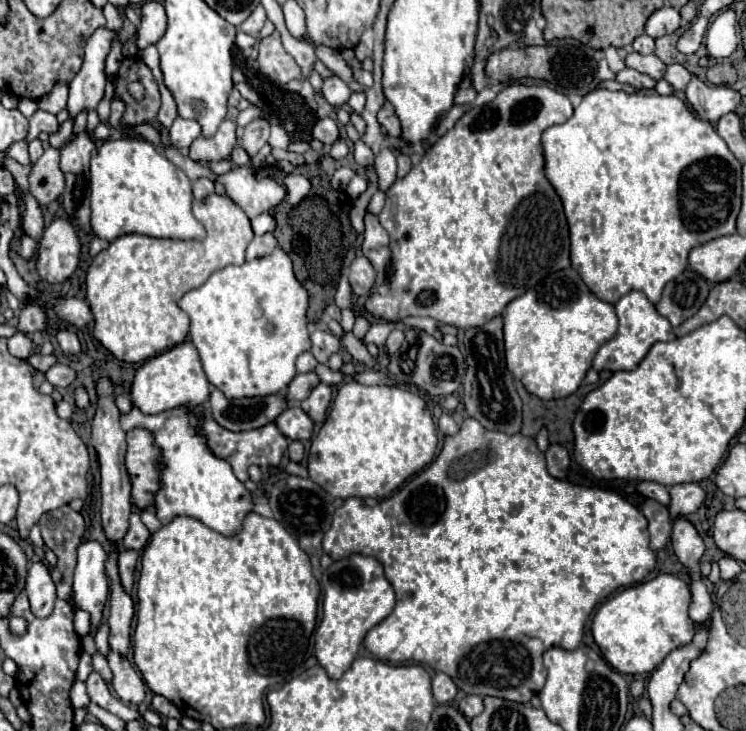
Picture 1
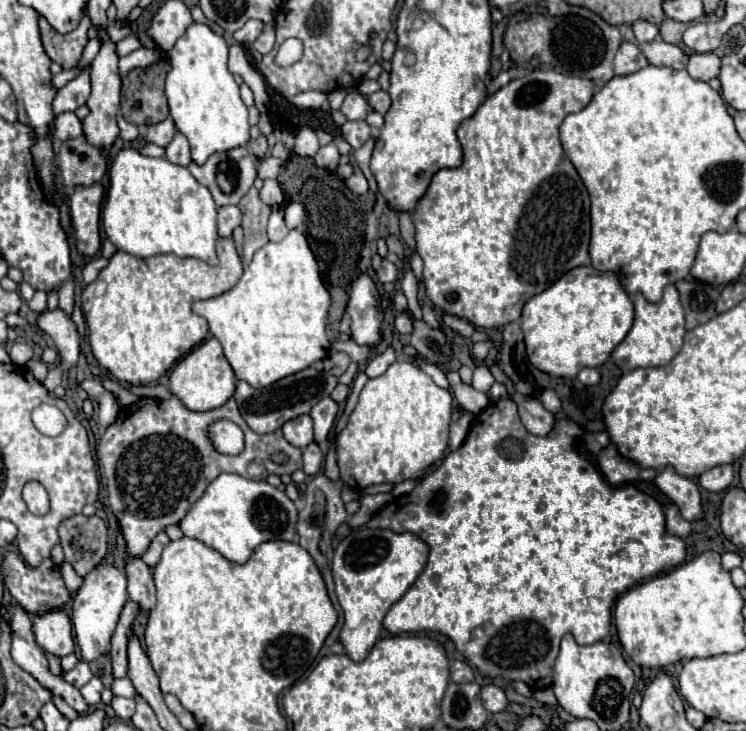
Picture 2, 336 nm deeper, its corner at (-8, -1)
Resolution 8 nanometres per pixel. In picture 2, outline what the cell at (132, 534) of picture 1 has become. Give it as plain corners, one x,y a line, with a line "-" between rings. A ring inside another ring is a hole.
159,532
157,536
155,536
155,540
149,544
149,548
143,552
143,560
145,560
145,564
147,566
155,566
157,562
159,562
159,558
161,558
161,552
163,552
163,548
165,548
165,544
169,542
169,536
165,534
165,532

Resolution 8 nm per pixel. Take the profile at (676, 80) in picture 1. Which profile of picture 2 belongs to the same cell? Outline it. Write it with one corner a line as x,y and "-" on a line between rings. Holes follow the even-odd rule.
691,54
687,72
691,78
707,82
711,78
717,78
719,72
719,58
715,54

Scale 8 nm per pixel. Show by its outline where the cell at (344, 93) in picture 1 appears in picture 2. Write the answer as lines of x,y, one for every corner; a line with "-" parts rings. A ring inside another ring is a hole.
359,92
347,94
347,98
343,100
341,112
347,116
347,120
365,120
367,112
369,112
369,104
367,98

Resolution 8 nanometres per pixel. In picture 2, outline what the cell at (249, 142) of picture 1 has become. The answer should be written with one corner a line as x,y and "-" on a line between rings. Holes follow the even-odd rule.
261,134
259,138
249,140
249,142
247,142
247,148
249,148
249,152
253,152
257,158
263,158
263,156
267,154
267,136

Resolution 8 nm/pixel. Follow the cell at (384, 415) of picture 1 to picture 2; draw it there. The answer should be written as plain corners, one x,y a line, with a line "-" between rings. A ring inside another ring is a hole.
393,362
383,376
371,378
359,394
359,402
351,412
347,426
337,434
337,464
341,482
353,490
363,490
371,484
399,484
401,480
421,478
447,450
449,422
453,410
453,396
449,390
439,388
413,362

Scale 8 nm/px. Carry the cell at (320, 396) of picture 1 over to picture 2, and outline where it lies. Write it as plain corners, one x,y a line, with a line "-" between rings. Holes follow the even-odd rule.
329,396
319,400
311,408
311,418
313,418
313,424
315,424
315,442
323,442
323,440
329,438
333,424
335,424
335,418
337,418
337,412
339,412
339,406

